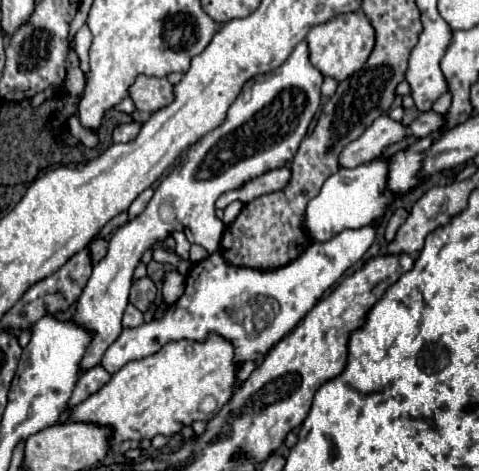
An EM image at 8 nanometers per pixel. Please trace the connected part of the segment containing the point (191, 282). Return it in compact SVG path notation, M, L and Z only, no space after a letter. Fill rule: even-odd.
M364 226L360 230L344 230L328 242L316 242L316 244L308 246L302 252L302 258L290 262L290 266L282 266L282 270L266 270L266 274L260 274L262 270L230 266L222 258L220 252L214 252L208 258L204 258L192 266L190 274L186 276L184 294L178 298L178 302L174 302L166 310L164 318L152 320L150 324L142 324L134 330L132 328L122 330L122 334L116 338L116 342L112 342L108 346L108 350L104 352L100 366L106 372L114 374L124 364L128 364L132 360L140 360L150 354L156 354L164 344L168 344L172 340L186 338L192 342L204 342L208 338L208 334L218 334L218 336L226 338L236 348L234 364L244 364L248 360L260 362L266 356L266 352L270 350L270 346L274 346L282 336L286 336L306 316L310 306L314 306L316 300L332 284L336 284L340 280L340 276L352 264L356 264L364 256L364 252L374 242L374 234L376 232L372 226ZM216 278L220 278L220 280L216 280ZM258 294L272 296L280 304L280 312L276 314L276 318L272 320L270 326L266 326L256 338L252 338L244 332L244 328L240 324L236 324L230 318L228 310L234 306L236 308L244 306L250 298L256 298Z

